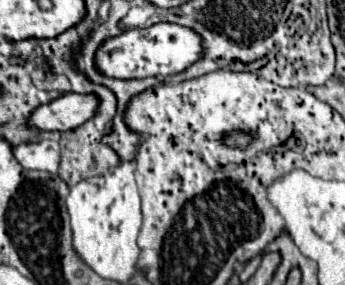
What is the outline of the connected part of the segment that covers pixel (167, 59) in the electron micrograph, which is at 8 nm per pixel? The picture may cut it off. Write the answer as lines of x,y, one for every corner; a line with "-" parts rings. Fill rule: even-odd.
160,22
150,28
132,28
116,38
106,40
98,54
96,54
96,66
100,72
112,78
148,78
148,76
174,76
178,72
184,72
188,66
192,66
196,60
202,58
204,40
198,32
192,32
192,28
184,28
180,24
172,22

